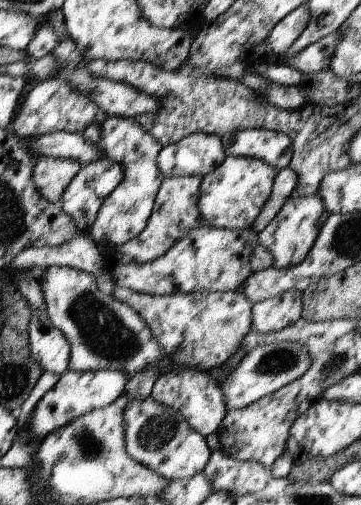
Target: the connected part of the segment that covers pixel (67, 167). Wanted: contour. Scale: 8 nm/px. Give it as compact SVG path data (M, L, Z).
M39 157L33 175L35 186L48 202L60 202L64 190L82 166L74 158Z

